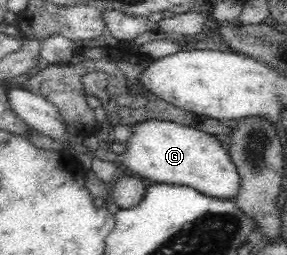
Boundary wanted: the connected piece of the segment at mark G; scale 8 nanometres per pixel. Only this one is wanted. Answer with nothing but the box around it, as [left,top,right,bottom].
[98,119,240,199]

